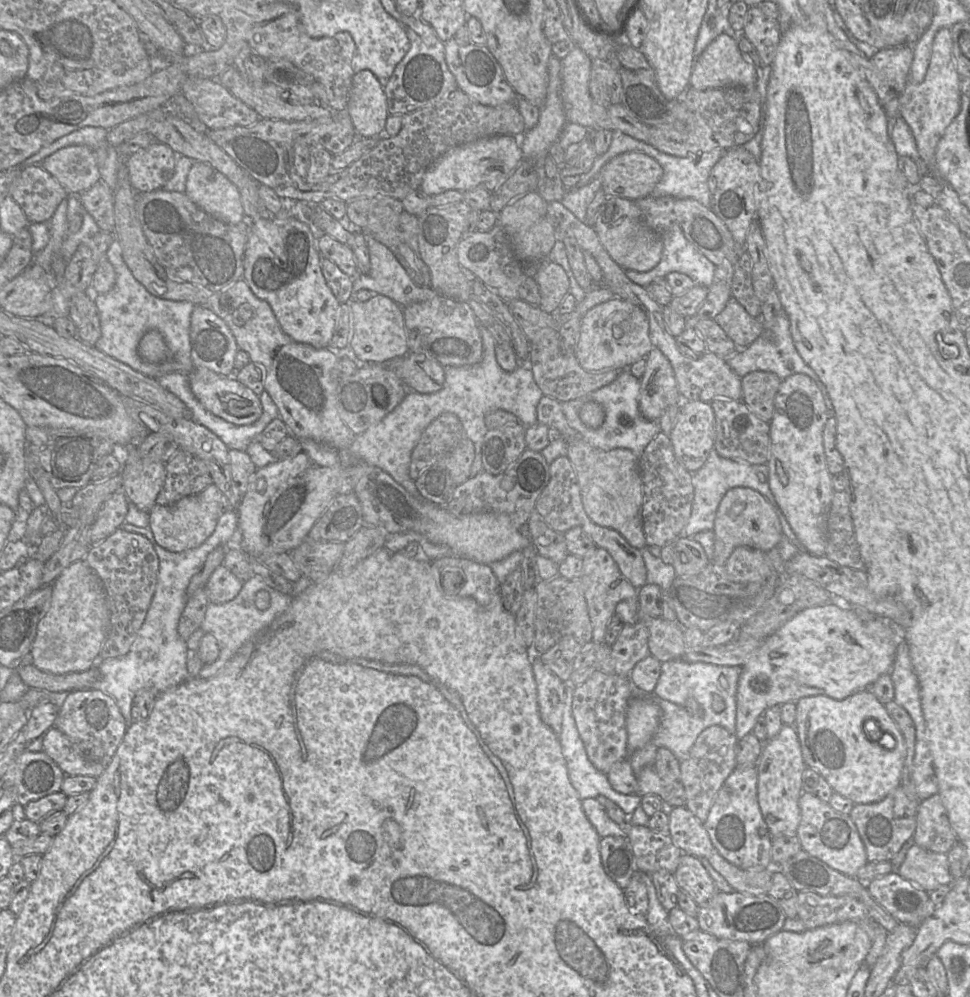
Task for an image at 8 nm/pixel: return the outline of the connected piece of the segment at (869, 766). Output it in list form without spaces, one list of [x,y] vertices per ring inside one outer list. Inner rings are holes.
[[[870,689],[837,700],[825,695],[803,697],[796,701],[796,727],[803,759],[807,767],[820,773],[835,793],[854,804],[869,804],[884,799],[892,790],[900,786],[901,774],[906,758],[905,739],[899,727],[888,714],[885,706],[878,701]],[[877,734],[889,734],[895,740],[893,748],[886,749],[878,741]]]

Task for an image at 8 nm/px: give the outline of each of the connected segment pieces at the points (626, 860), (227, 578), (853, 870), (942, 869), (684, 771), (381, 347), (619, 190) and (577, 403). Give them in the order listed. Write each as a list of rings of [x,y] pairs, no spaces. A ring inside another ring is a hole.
[[[627,835],[626,837],[601,837],[599,854],[607,876],[624,889],[638,871],[634,852]]]
[[[221,565],[211,574],[204,587],[210,604],[222,604],[233,600],[243,585],[243,581]]]
[[[809,792],[801,794],[799,807],[801,819],[796,836],[801,842],[802,850],[822,860],[831,868],[856,877],[858,870],[868,863],[868,859],[864,843],[851,817],[837,812],[827,802]]]
[[[912,845],[896,872],[930,893],[943,885],[952,885],[948,856]]]
[[[719,725],[704,729],[689,750],[688,757],[680,762],[680,780],[685,790],[685,808],[701,822],[705,822],[715,798],[736,763],[737,736]]]
[[[376,294],[364,302],[350,301],[351,335],[347,350],[368,363],[388,363],[400,360],[408,352],[403,308],[390,298]]]
[[[626,152],[607,162],[601,172],[601,184],[607,197],[636,201],[649,196],[663,176],[662,166],[640,152]]]
[[[622,370],[607,386],[581,398],[561,402],[561,409],[569,425],[578,431],[590,446],[606,452],[615,448],[626,448],[639,457],[652,439],[661,432],[659,421],[647,420],[641,415],[639,393],[640,379],[633,376],[629,370]],[[589,401],[600,403],[605,410],[604,423],[596,429],[588,427],[580,419],[580,409]]]

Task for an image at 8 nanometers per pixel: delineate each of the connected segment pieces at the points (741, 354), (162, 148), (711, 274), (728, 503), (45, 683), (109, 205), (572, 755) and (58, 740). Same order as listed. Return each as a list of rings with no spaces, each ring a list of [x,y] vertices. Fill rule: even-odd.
[[[782,306],[782,311],[779,313],[777,317],[777,321],[775,325],[770,330],[765,330],[764,333],[760,337],[758,337],[752,344],[750,344],[747,348],[739,348],[738,352],[734,353],[730,357],[726,358],[725,360],[726,360],[726,363],[729,365],[729,367],[739,377],[744,377],[747,374],[755,372],[755,371],[772,372],[776,374],[781,380],[793,374],[805,374],[809,376],[815,382],[818,389],[821,391],[829,416],[835,417],[834,408],[833,408],[833,405],[832,405],[832,402],[831,402],[831,399],[829,397],[826,387],[821,382],[817,374],[805,363],[805,361],[800,356],[800,354],[798,353],[794,345],[793,338],[791,335],[790,320],[789,320],[787,313],[783,309],[783,306]]]
[[[154,141],[125,158],[129,181],[136,192],[161,190],[171,178],[177,155],[168,145]]]
[[[673,225],[670,230],[661,236],[663,243],[663,251],[660,262],[647,272],[638,272],[634,270],[626,270],[626,276],[635,284],[647,288],[647,286],[657,278],[665,278],[671,272],[680,272],[691,277],[696,285],[710,288],[716,281],[714,265],[707,257],[705,257],[693,244],[691,244],[680,227]]]
[[[734,487],[723,496],[717,509],[714,527],[715,538],[713,559],[711,563],[725,565],[725,562],[738,546],[748,546],[764,552],[778,545],[783,537],[779,517],[772,504],[758,491],[747,487]],[[745,504],[745,510],[737,517],[731,517],[730,511],[734,505]]]
[[[20,664],[14,671],[29,688],[47,692],[72,692],[89,689],[101,677],[97,666],[82,672],[53,674],[41,670],[33,664]]]
[[[99,181],[80,194],[80,201],[99,229],[107,232],[114,231],[114,190],[103,181]]]
[[[568,684],[566,687],[562,728],[558,735],[559,744],[566,763],[571,784],[582,800],[585,798],[597,798],[599,795],[603,795],[613,800],[618,806],[620,806],[624,813],[631,815],[638,806],[641,806],[642,796],[637,794],[623,794],[614,790],[610,785],[606,774],[598,770],[588,758],[573,716],[572,702],[575,687],[576,686],[571,684]]]
[[[51,727],[42,737],[45,752],[65,776],[92,776],[98,779],[107,766],[94,762],[57,727]]]

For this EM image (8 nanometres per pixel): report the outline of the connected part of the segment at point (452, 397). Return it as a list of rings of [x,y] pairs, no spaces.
[[[480,325],[483,344],[481,360],[474,365],[445,368],[443,387],[433,393],[422,394],[408,390],[403,400],[382,420],[362,434],[356,435],[349,446],[349,452],[362,463],[378,467],[388,473],[412,496],[420,498],[418,490],[409,475],[411,453],[425,428],[441,414],[450,412],[461,421],[465,437],[475,446],[475,458],[470,476],[483,471],[481,443],[488,431],[485,416],[494,410],[505,410],[514,414],[525,427],[537,423],[537,405],[544,396],[534,380],[527,364],[520,364],[514,371],[504,371],[496,360],[497,343],[487,328]]]

